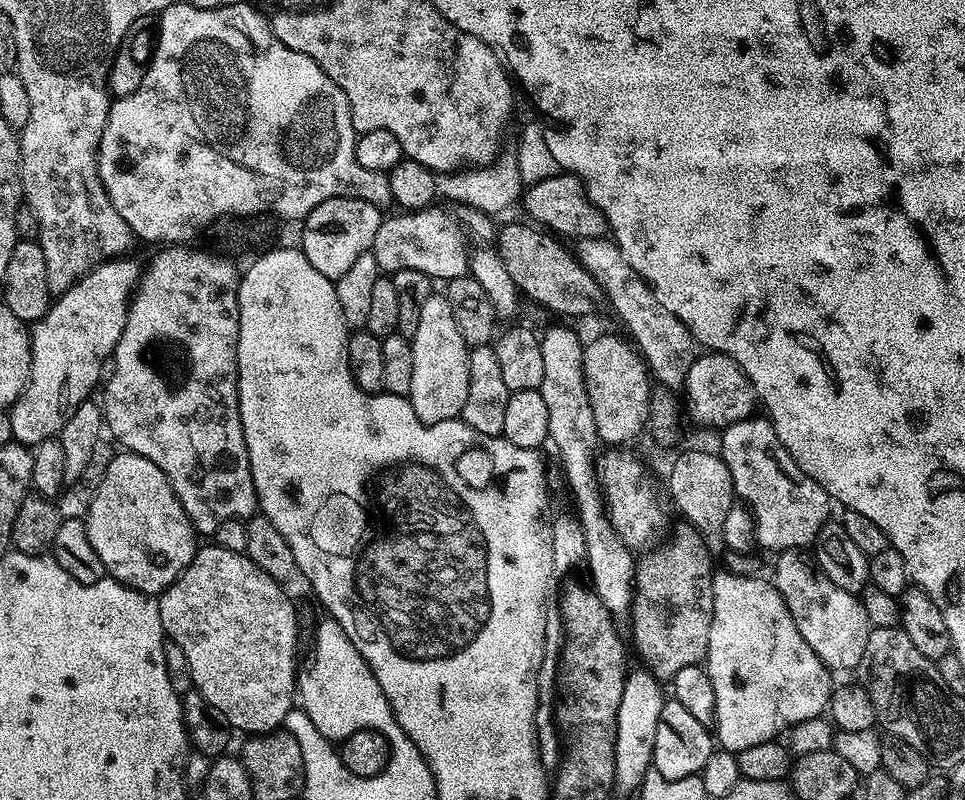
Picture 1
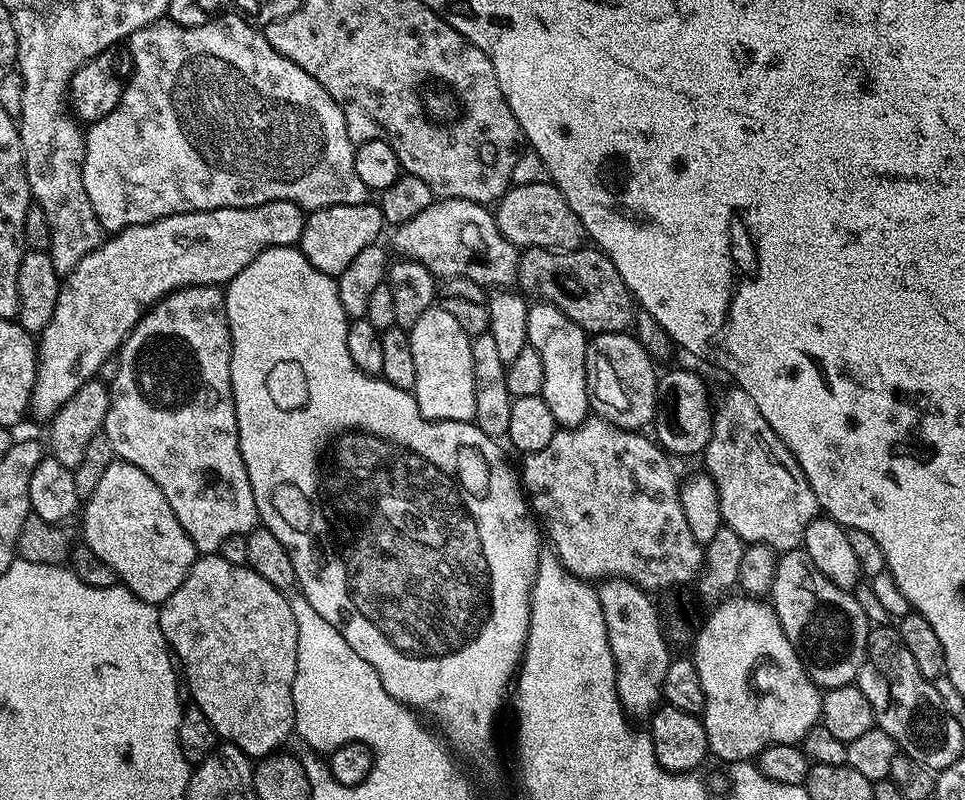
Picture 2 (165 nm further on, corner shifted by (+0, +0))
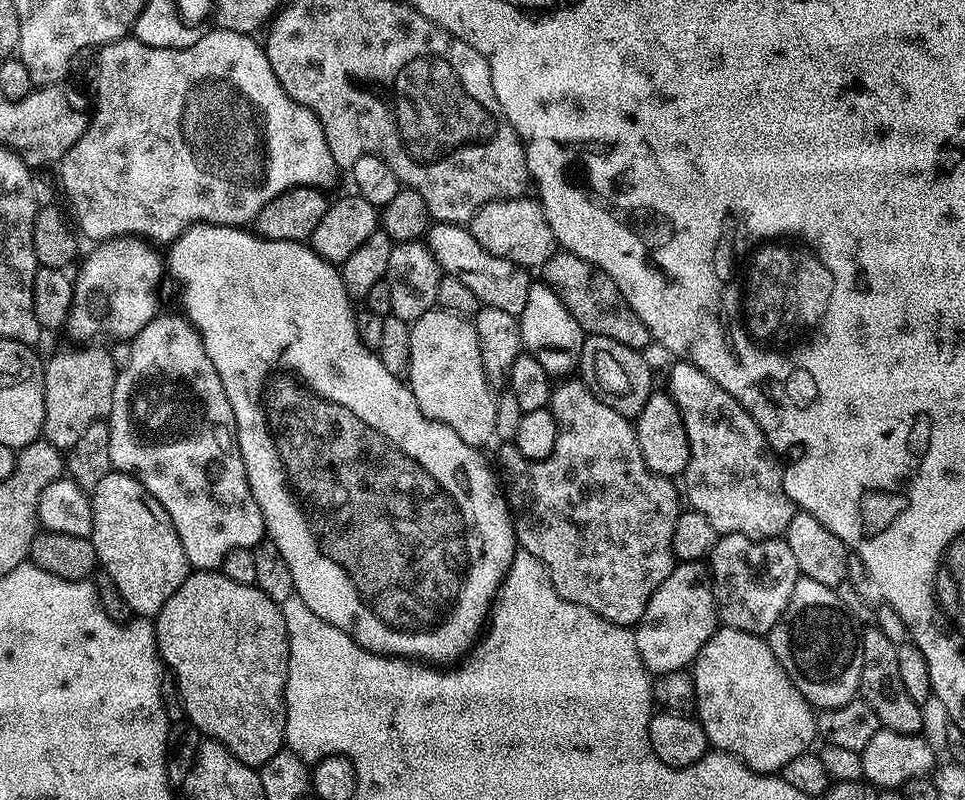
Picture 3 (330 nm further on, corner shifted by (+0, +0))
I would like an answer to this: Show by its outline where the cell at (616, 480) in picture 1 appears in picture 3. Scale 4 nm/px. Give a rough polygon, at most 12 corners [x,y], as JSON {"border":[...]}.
{"border":[[583,379],[544,460],[499,445],[517,545],[554,590],[640,623],[682,496]]}

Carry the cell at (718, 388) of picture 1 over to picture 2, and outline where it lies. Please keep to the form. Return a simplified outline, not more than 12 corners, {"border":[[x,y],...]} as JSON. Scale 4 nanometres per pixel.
{"border":[[698,373],[657,379],[654,436],[673,457],[699,457],[714,408]]}

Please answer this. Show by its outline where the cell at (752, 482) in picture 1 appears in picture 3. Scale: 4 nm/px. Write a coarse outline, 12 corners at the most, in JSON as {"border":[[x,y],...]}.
{"border":[[683,362],[666,391],[687,507],[718,534],[783,537],[798,508],[752,415]]}

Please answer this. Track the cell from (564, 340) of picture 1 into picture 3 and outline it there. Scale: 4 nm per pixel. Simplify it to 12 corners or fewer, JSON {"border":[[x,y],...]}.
{"border":[[533,283],[520,343],[549,376],[567,377],[586,334],[556,291]]}

